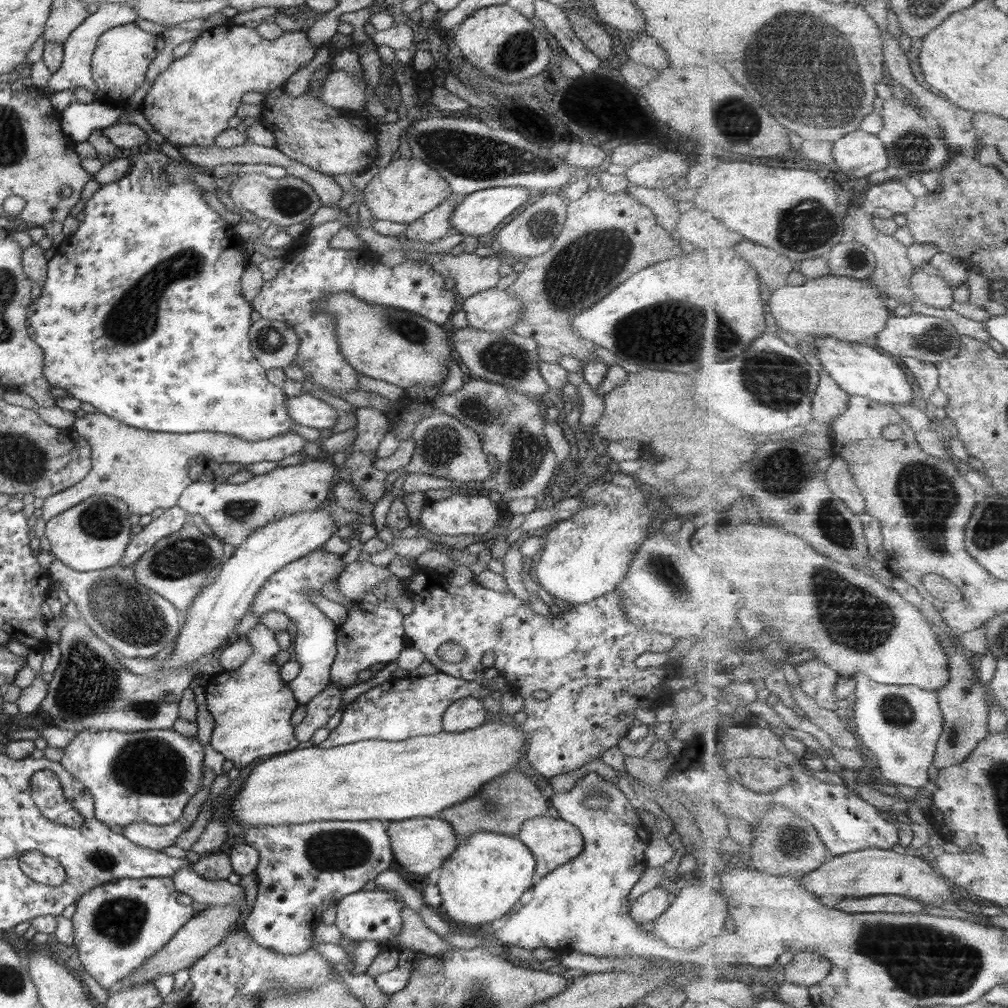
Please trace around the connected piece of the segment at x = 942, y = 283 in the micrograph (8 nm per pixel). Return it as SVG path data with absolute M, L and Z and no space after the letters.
M917 270L912 276L910 287L925 305L944 309L952 305L953 287L943 277Z

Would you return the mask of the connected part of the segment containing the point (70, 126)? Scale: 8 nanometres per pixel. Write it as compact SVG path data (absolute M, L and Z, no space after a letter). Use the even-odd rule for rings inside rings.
M74 100L59 114L61 132L76 143L86 141L93 130L101 130L122 121L123 110L101 105L97 101L81 104Z

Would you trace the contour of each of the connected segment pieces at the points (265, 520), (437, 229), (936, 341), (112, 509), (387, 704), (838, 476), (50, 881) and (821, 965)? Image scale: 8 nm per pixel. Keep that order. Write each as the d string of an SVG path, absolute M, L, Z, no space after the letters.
M313 460L285 467L275 467L273 470L262 475L253 475L246 482L231 484L223 482L193 482L191 481L180 494L176 505L184 510L189 516L197 514L203 518L213 537L224 544L229 544L233 550L237 549L249 534L256 528L261 528L264 524L269 524L275 520L281 520L284 516L293 512L303 512L304 510L315 510L320 507L324 499L329 496L331 485L333 484L333 474L336 467L325 461Z
M451 193L435 209L431 209L406 225L403 232L405 238L416 240L421 244L429 244L451 233L449 218L455 204L459 204L459 201L460 197Z
M912 313L908 316L892 315L876 340L882 352L886 354L931 363L940 363L955 358L961 348L961 334L955 330L955 326L951 322L919 313Z
M93 495L46 520L45 538L51 545L52 558L76 572L99 571L120 563L130 540L127 521L130 514L124 502L109 495Z
M442 673L431 676L392 678L360 694L342 711L342 717L335 728L330 730L318 749L351 744L360 740L384 740L397 742L414 736L439 734L442 731L442 714L456 700L471 697L485 698L487 690L476 684L476 680L466 682Z
M833 457L833 461L826 470L826 483L855 514L860 515L866 512L866 498L857 486L846 458Z
M37 851L24 852L19 857L18 865L22 873L37 884L56 887L66 879L59 862Z
M805 952L793 954L793 957L786 966L786 980L800 984L801 986L812 987L823 982L832 971L831 961L818 952Z

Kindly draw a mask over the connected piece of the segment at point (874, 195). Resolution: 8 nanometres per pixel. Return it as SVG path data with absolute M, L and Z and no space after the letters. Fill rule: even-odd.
M893 178L878 185L867 185L866 204L870 208L882 207L905 216L915 209L916 199L907 190L903 180Z

